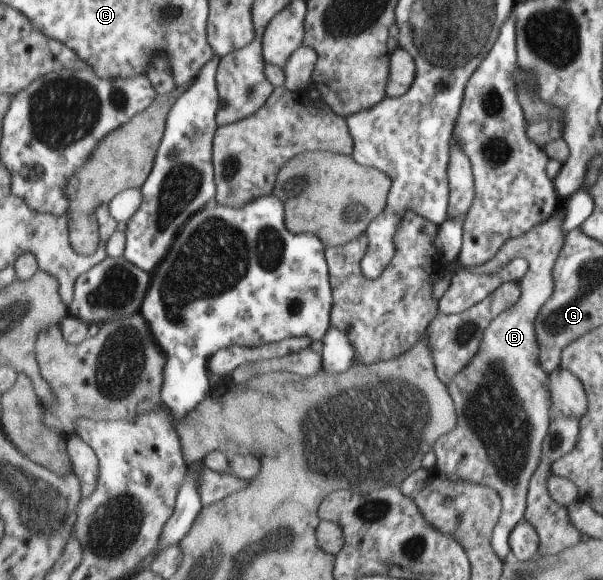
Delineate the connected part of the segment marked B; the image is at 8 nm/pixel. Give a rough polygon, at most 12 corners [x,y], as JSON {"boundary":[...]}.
{"boundary":[[561,204],[467,269],[529,260],[521,298],[450,383],[448,479],[500,493],[494,552],[528,511],[552,399],[535,322],[567,239]]}

